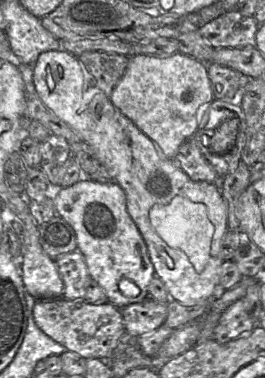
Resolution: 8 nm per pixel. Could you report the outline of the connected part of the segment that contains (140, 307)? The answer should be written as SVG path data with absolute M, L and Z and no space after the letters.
M148 296L141 302L123 307L120 311L126 332L139 337L164 324L168 313L168 303L159 302Z

